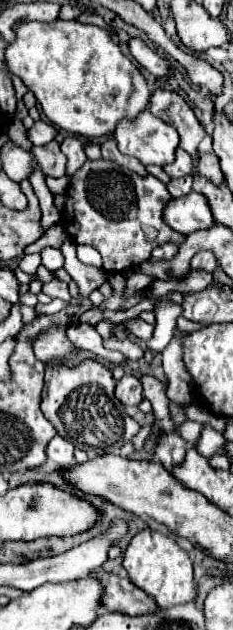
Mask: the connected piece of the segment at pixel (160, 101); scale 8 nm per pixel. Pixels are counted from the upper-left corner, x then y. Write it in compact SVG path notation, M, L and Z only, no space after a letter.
M158 88L158 90L154 90L154 94L150 98L150 110L154 116L160 116L162 120L170 122L178 130L178 134L180 134L178 146L196 160L198 144L206 136L206 132L200 126L200 122L196 120L190 106L184 102L184 98L172 90Z

